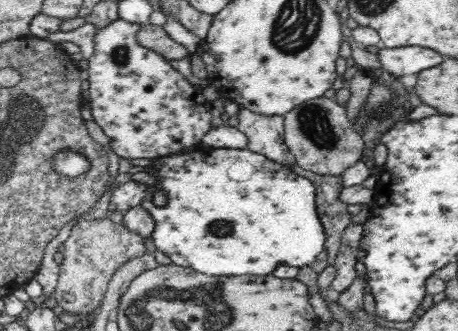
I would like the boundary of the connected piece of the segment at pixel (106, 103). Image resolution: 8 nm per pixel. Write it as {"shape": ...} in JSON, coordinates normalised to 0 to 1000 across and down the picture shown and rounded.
{"shape":[[[262,54],[207,103],[207,154],[194,175],[194,323],[201,363],[218,381],[238,420],[236,450],[262,477],[336,480],[395,450],[439,435],[445,405],[463,387],[454,308],[434,293],[434,272],[389,211],[376,205],[352,163],[306,139],[297,97],[306,76]]]}

